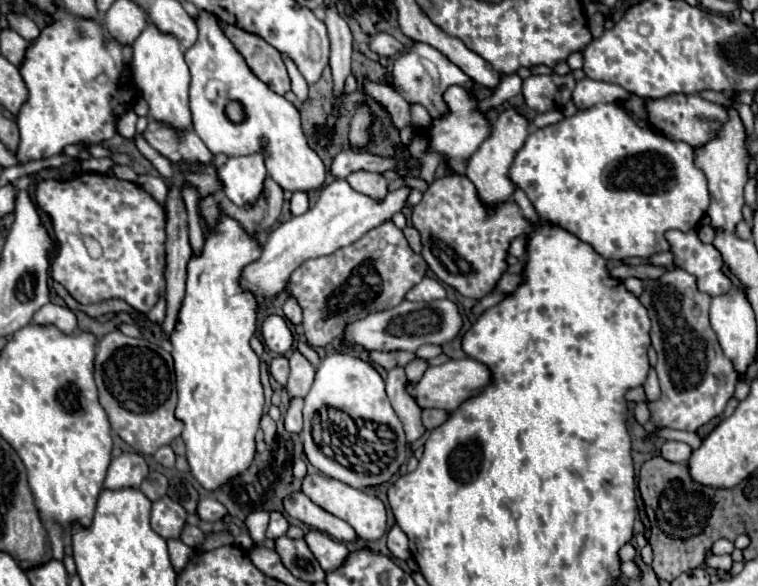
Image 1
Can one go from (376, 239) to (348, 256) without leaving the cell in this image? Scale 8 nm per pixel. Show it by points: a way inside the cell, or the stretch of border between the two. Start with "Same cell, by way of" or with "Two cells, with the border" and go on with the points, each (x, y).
Same cell, by way of (358, 255)

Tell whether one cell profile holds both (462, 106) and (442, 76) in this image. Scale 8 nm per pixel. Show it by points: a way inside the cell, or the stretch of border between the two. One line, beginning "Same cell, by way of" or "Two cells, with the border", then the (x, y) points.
Two cells, with the border (433, 120), (439, 121), (450, 114), (450, 105), (444, 99), (444, 95), (450, 87), (460, 86), (470, 97), (475, 97)

